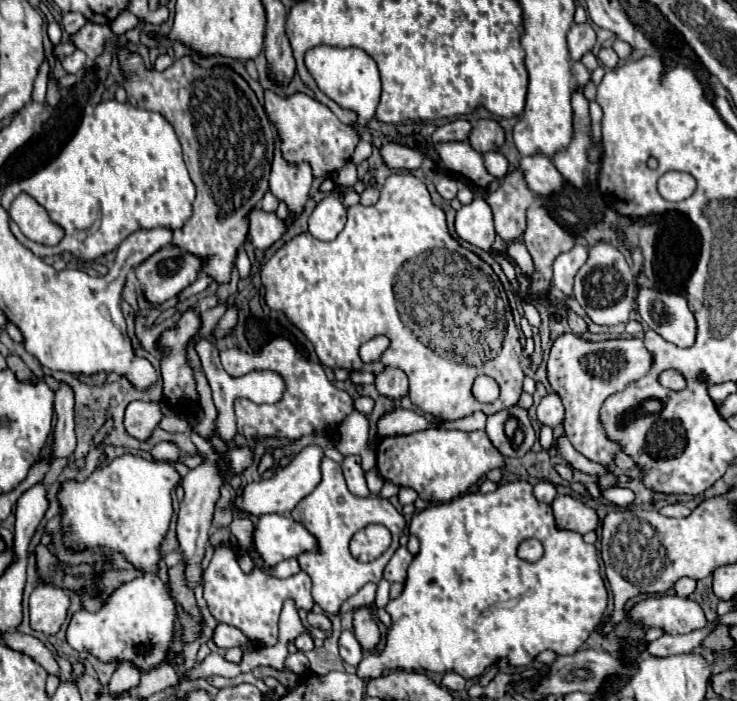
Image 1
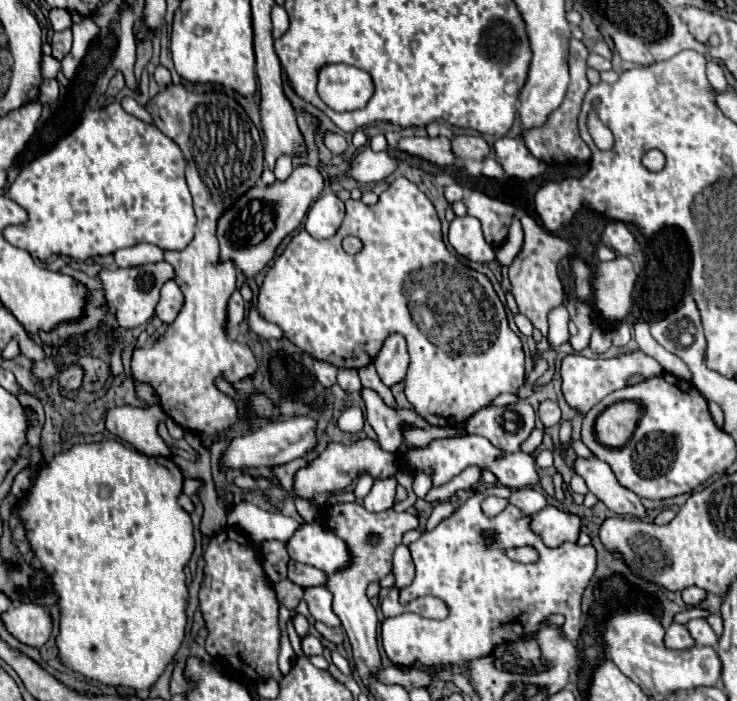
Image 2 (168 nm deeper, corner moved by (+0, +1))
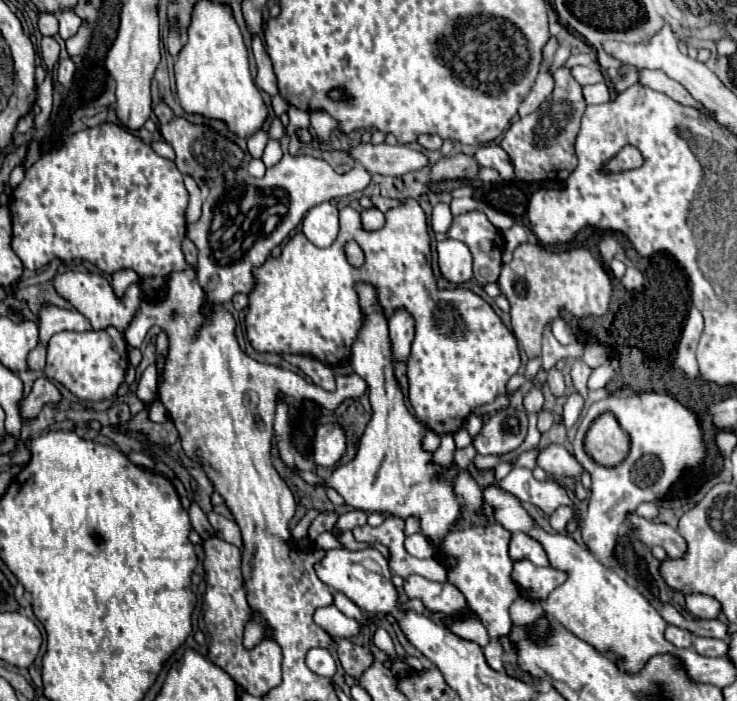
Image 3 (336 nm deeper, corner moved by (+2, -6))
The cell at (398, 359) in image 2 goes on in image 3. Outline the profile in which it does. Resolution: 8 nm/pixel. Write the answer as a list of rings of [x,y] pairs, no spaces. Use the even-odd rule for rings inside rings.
[[[404,309],[396,311],[390,321],[390,351],[394,361],[406,361],[410,357],[410,345],[414,337],[414,319]]]

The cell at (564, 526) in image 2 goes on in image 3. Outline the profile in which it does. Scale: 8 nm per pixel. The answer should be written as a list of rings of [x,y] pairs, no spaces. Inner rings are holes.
[[[518,531],[518,535],[512,535],[508,551],[512,561],[530,559],[534,565],[542,565],[542,567],[548,565],[546,551],[542,551],[542,545],[536,539],[530,539],[530,535],[522,535],[522,531]]]

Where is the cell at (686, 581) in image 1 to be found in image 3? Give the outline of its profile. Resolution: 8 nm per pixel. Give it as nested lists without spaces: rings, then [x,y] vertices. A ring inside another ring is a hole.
[[[686,595],[686,607],[700,619],[716,619],[720,613],[720,603],[708,595]]]

